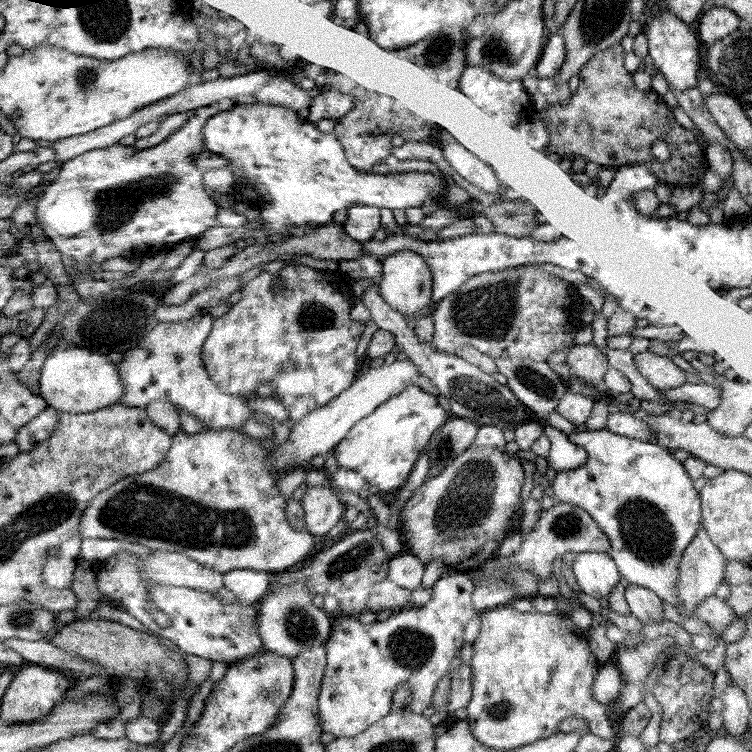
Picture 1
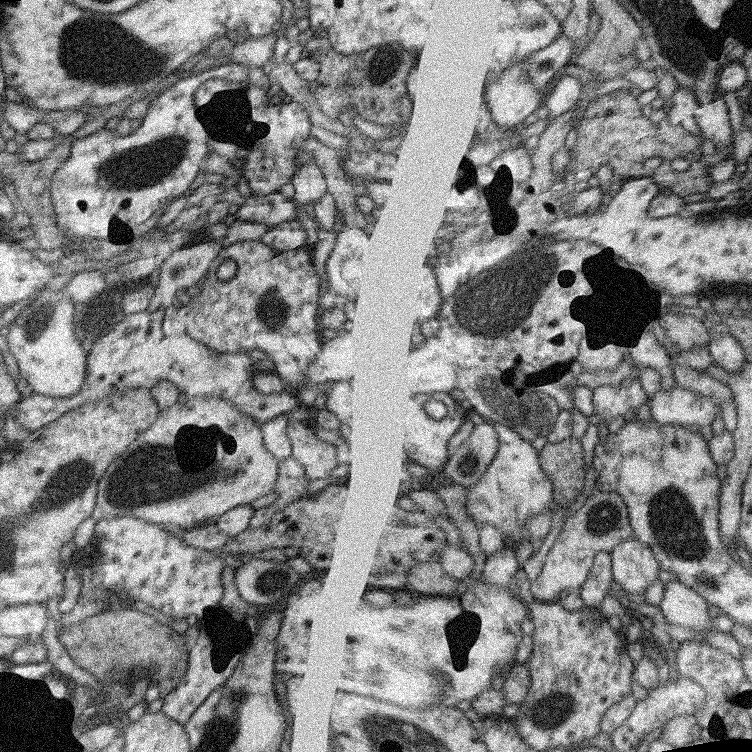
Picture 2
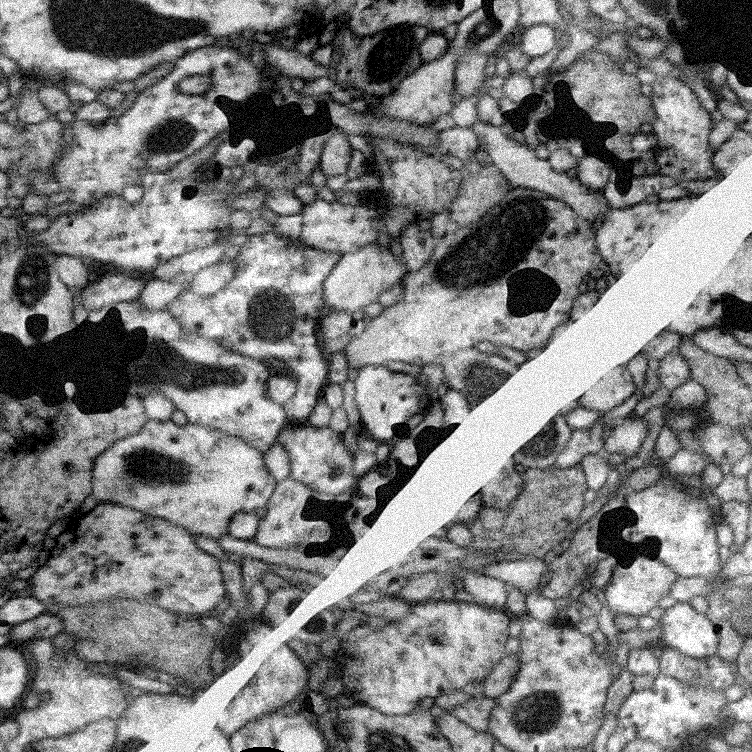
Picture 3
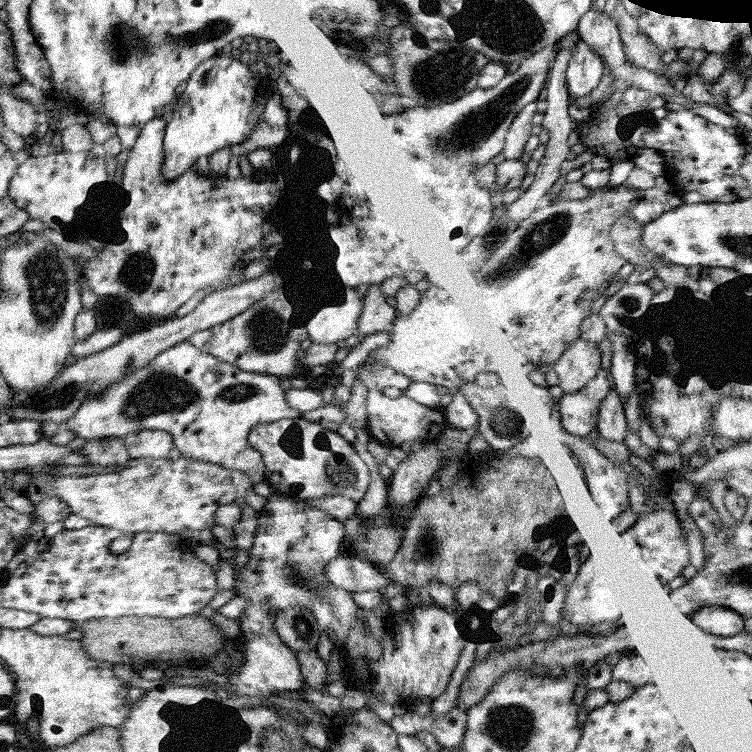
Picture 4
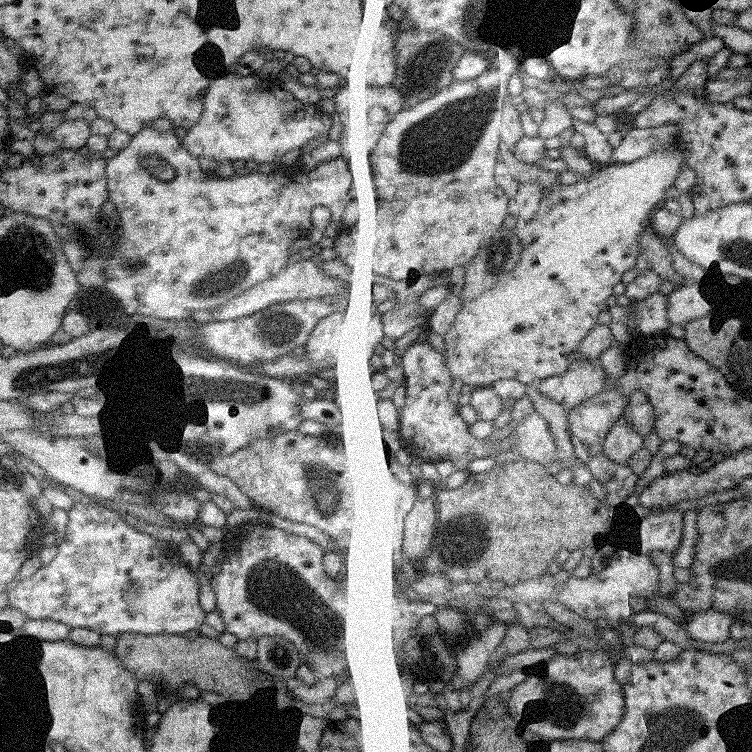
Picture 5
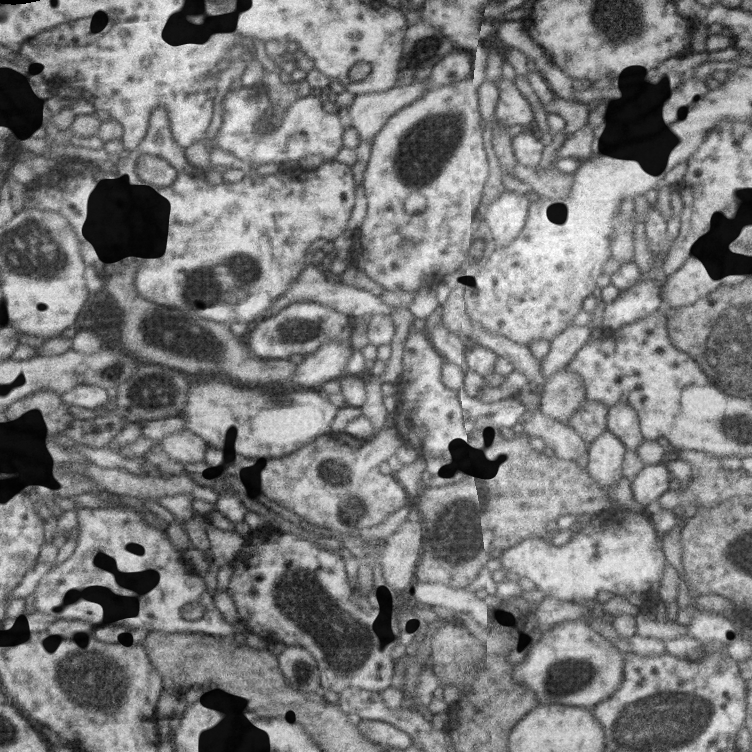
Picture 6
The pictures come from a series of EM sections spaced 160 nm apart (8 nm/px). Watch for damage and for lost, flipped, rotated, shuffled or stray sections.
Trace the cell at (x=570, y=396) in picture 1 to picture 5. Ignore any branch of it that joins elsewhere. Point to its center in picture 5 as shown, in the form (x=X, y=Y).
(x=623, y=442)

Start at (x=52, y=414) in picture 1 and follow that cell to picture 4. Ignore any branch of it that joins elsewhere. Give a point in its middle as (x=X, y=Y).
(x=216, y=409)

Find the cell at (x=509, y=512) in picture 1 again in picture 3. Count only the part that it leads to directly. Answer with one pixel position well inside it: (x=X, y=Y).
(x=501, y=485)

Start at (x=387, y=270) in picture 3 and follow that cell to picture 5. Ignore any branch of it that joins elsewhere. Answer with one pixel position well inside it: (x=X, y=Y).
(x=333, y=337)

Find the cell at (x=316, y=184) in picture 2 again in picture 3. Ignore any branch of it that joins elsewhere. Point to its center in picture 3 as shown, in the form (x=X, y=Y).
(x=336, y=155)

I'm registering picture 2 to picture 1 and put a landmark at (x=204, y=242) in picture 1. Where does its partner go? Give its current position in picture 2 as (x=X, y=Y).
(x=175, y=229)

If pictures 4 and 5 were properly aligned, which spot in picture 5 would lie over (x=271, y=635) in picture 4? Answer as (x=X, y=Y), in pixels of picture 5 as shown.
(x=253, y=653)

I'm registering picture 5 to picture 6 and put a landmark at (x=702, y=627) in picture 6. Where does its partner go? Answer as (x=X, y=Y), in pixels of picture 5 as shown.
(x=712, y=634)

